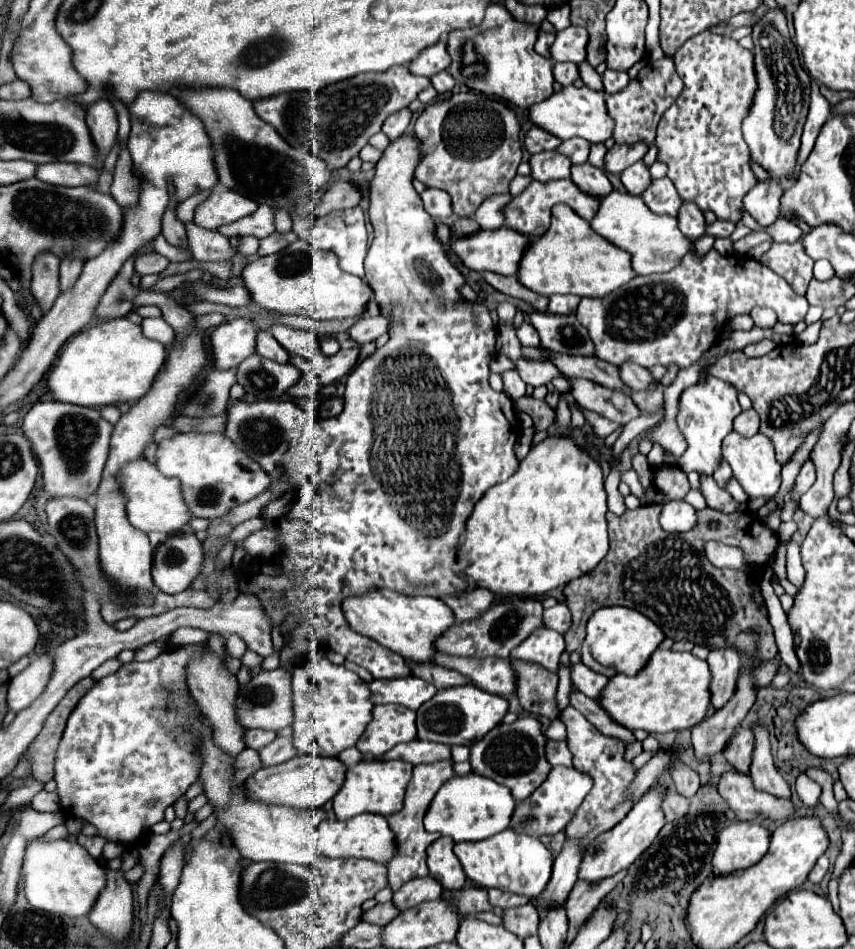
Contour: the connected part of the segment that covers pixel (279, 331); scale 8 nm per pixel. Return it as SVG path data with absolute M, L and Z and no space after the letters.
M271 325L267 331L279 341L279 345L289 353L289 355L301 355L305 359L313 359L315 355L321 353L321 345L317 335L301 329L293 329L287 325Z

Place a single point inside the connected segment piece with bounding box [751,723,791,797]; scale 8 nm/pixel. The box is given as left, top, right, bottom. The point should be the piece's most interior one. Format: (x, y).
(765, 777)

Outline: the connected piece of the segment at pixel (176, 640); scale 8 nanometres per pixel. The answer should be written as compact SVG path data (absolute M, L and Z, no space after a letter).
M185 627L185 629L177 629L171 637L169 637L169 643L171 645L187 645L187 643L205 643L207 641L207 633L201 631L201 629L191 629L191 627Z

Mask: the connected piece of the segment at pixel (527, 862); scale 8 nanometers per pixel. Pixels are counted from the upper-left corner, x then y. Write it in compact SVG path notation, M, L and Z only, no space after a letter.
M505 829L495 837L479 843L455 843L455 855L459 857L465 875L479 887L503 889L521 895L539 895L551 879L553 855L549 849L535 837L515 833L515 829Z

